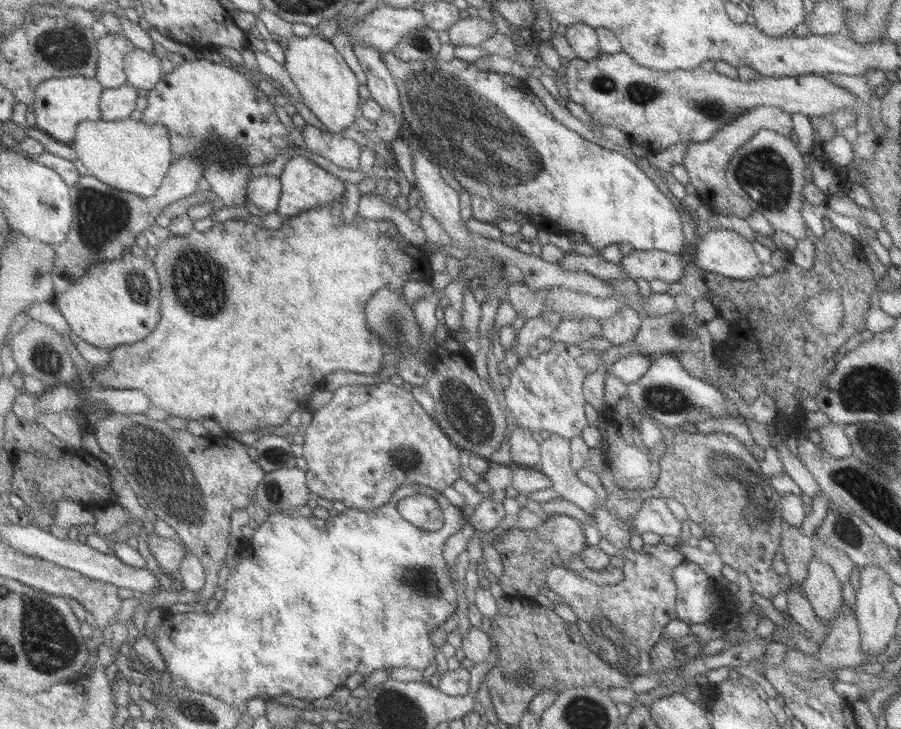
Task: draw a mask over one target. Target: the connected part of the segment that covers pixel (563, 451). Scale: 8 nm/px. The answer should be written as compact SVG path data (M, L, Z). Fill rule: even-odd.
M546 434L538 437L539 462L535 469L549 478L555 496L575 504L593 516L595 492L579 481L569 467L569 440L561 435Z

